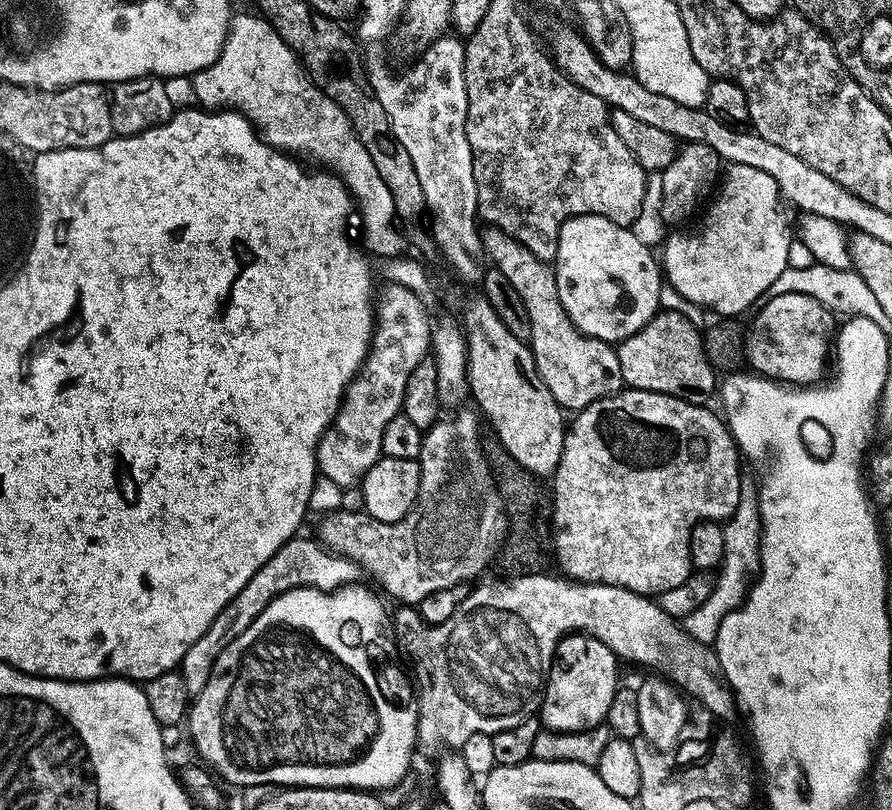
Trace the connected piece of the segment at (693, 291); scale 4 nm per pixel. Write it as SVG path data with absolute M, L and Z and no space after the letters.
M728 164L723 169L718 191L711 204L712 209L697 236L672 236L665 242L662 272L667 283L690 302L700 305L709 313L717 312L717 317L736 318L741 315L739 312L746 311L759 296L767 297L770 286L778 282L778 274L789 268L788 255L792 252L792 240L794 244L794 228L788 225L778 182L774 182L766 170L758 170L755 166Z

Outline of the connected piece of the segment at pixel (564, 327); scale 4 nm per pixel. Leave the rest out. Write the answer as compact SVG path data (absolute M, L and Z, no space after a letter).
M485 227L482 239L485 257L489 261L492 259L491 267L506 274L514 290L518 290L526 306L526 314L530 314L530 347L538 374L542 374L542 382L546 382L561 409L579 410L621 391L625 383L616 348L605 340L587 336L576 329L558 298L553 265L539 260L530 250L526 250L526 246L522 246L522 242L500 228Z

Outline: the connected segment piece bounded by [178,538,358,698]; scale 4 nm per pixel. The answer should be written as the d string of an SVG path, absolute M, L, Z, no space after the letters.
M300 539L287 540L278 554L274 554L274 558L270 558L270 562L266 562L266 566L262 566L262 570L258 570L258 574L254 574L254 578L250 578L250 582L246 582L242 590L238 590L238 594L225 606L222 614L214 618L210 630L206 630L206 634L202 634L202 638L198 638L198 642L194 642L190 650L186 650L178 671L182 682L186 684L189 697L195 698L203 694L218 654L222 654L222 650L226 650L226 646L230 646L230 642L234 642L238 634L245 632L250 622L254 622L254 618L258 618L258 614L262 614L262 610L266 610L266 606L270 606L274 598L295 588L318 588L323 592L333 592L334 589L351 585L355 581L352 579L358 576L358 569L354 562L344 556L334 555L315 539Z

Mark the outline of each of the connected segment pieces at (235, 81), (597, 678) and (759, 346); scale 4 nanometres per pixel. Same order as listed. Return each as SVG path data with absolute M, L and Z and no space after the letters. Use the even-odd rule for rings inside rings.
M233 15L228 29L228 41L225 42L220 57L210 66L206 66L203 71L192 73L191 79L194 92L197 94L196 104L201 109L231 110L240 113L250 121L257 133L262 134L264 141L279 152L285 154L301 152L313 161L317 161L319 156L332 156L332 166L344 160L344 168L348 168L348 180L352 180L356 188L368 188L368 184L364 184L368 176L356 176L356 172L360 172L356 164L368 164L368 160L356 160L356 156L364 156L364 152L356 152L356 148L352 148L352 152L324 152L324 148L340 148L340 144L356 144L359 138L356 137L352 123L347 120L344 111L313 82L296 56L296 52L290 50L290 46L286 46L278 30L274 30L272 23L263 16Z
M587 634L564 636L556 647L544 695L539 701L538 719L552 732L580 732L603 725L608 719L610 701L618 687L618 658L598 638Z
M806 294L768 296L764 303L746 332L746 360L750 368L752 364L751 371L788 386L815 385L828 364L828 335L834 332L828 325L828 309Z

